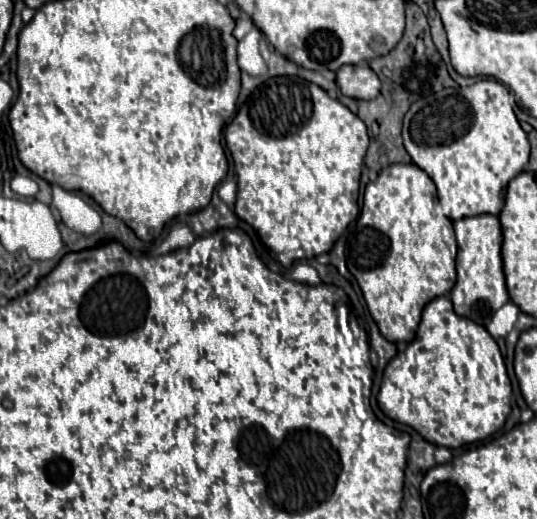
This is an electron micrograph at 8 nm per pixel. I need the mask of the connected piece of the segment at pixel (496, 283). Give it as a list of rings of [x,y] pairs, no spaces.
[[[481,214],[471,218],[461,218],[455,224],[457,236],[457,284],[451,290],[451,302],[459,316],[485,326],[491,316],[509,302],[505,288],[503,262],[501,262],[501,224],[493,214]]]

